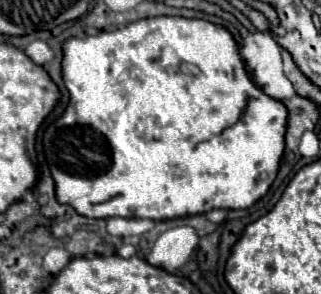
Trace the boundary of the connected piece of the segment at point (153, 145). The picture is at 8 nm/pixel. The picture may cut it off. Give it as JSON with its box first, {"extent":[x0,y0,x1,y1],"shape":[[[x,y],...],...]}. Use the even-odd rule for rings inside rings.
{"extent":[45,16,287,220],"shape":[[[157,16],[157,18],[145,18],[127,24],[125,28],[111,30],[111,32],[99,32],[95,36],[87,38],[69,38],[63,44],[63,80],[71,94],[71,102],[65,110],[65,114],[53,122],[45,130],[45,158],[49,162],[51,174],[55,178],[57,186],[57,198],[63,204],[71,204],[79,214],[87,218],[111,218],[111,216],[123,216],[123,218],[149,218],[149,220],[169,220],[169,218],[181,218],[181,216],[193,216],[203,214],[209,210],[241,210],[253,206],[259,198],[267,194],[273,180],[277,178],[283,148],[285,148],[285,134],[287,134],[287,108],[283,102],[267,96],[255,80],[249,76],[249,70],[245,66],[243,56],[239,54],[239,46],[233,38],[233,34],[213,22],[197,20],[197,18],[181,18],[181,16]],[[181,64],[195,64],[197,74],[183,74]],[[101,206],[101,216],[97,216],[95,208]]]}

